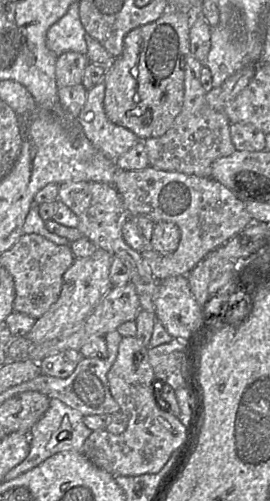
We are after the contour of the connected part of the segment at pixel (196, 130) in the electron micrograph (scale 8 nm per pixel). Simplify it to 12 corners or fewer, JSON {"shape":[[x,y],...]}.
{"shape":[[185,57],[184,102],[164,135],[142,141],[150,167],[209,178],[236,151],[212,109],[203,64]]}

